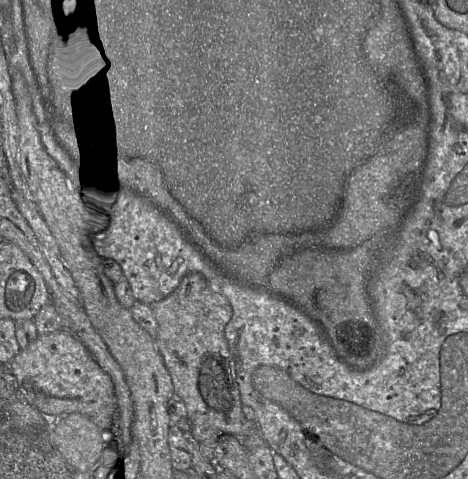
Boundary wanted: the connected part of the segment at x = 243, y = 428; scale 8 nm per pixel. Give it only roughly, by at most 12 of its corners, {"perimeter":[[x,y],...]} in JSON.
{"perimeter":[[189,274],[150,307],[192,439],[256,431],[224,334],[228,299]]}

